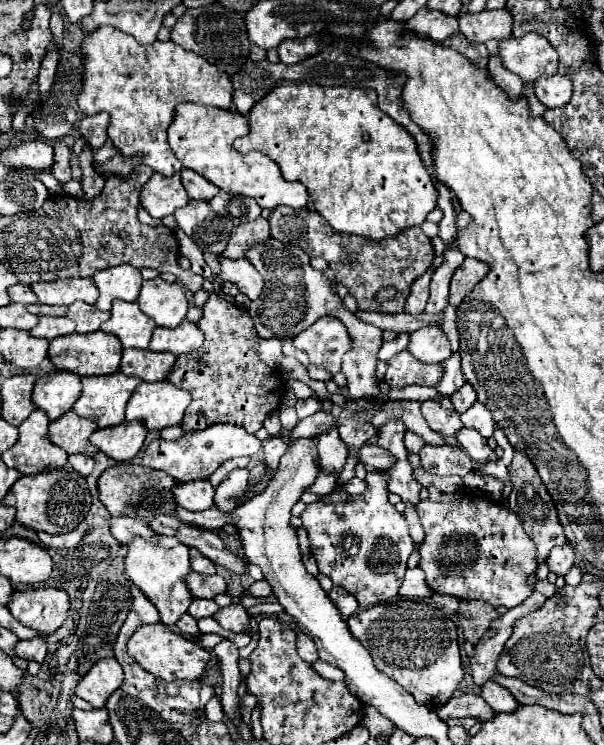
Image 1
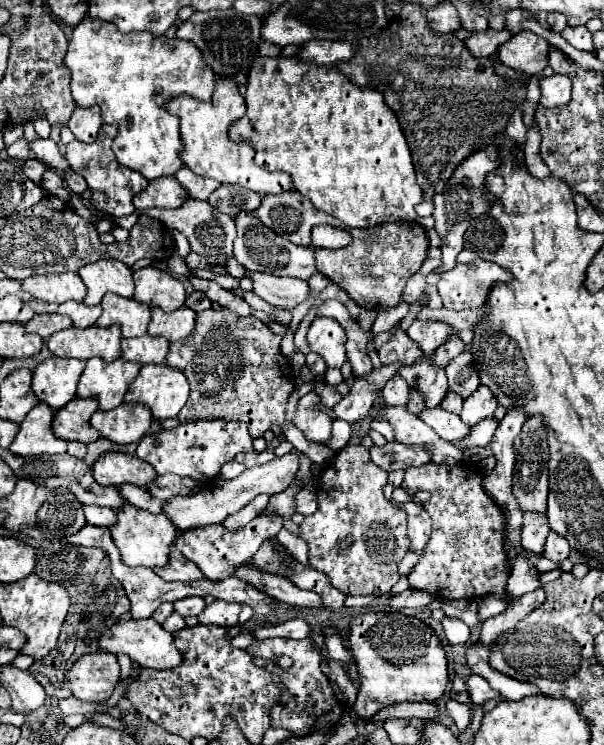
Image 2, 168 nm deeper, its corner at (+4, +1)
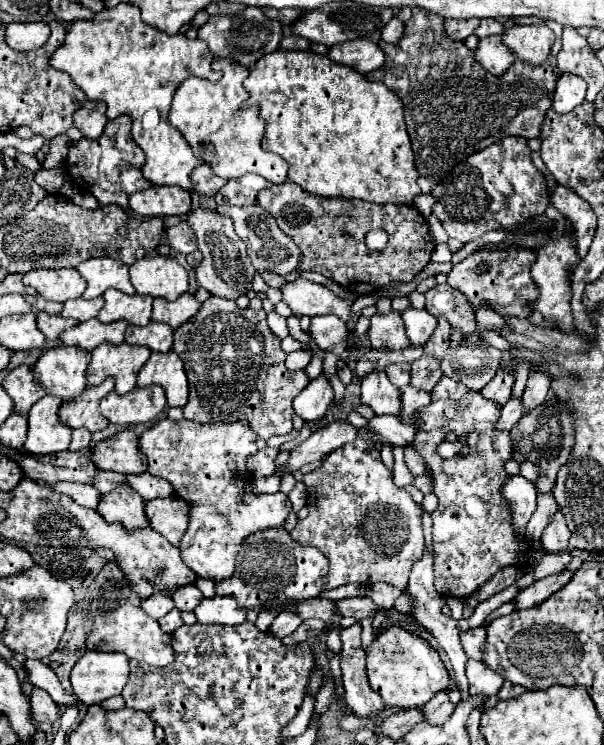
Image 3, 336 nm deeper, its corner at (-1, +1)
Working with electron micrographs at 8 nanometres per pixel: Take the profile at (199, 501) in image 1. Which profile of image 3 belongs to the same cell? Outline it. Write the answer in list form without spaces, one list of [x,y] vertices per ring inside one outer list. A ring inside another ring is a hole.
[[[148,472],[138,474],[138,476],[126,476],[128,484],[144,498],[144,500],[152,500],[152,498],[168,498],[174,494],[172,484],[168,484],[162,478],[156,478]]]

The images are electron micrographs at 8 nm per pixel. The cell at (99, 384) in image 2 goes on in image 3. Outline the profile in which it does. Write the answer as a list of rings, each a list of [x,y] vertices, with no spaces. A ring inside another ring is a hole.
[[[100,344],[100,348],[92,350],[92,360],[86,370],[88,386],[98,386],[106,378],[114,378],[114,392],[128,394],[134,390],[138,372],[148,358],[148,348],[130,344],[120,344],[120,348],[116,348],[112,344]]]

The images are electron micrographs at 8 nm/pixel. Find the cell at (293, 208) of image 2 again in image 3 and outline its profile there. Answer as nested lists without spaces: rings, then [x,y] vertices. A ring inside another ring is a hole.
[[[294,182],[264,188],[258,196],[258,204],[268,210],[276,218],[280,230],[300,246],[300,270],[320,272],[344,286],[348,292],[354,290],[358,296],[370,294],[384,286],[414,280],[430,262],[430,254],[436,246],[424,216],[414,206],[406,204],[320,200],[320,196],[304,192]],[[372,228],[382,228],[388,232],[388,246],[382,252],[368,252],[364,244],[364,236]],[[344,232],[348,232],[352,238],[348,240]]]

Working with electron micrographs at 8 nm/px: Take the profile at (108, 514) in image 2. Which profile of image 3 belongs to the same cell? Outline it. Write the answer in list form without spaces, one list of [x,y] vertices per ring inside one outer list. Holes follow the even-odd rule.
[[[56,484],[56,492],[68,494],[74,502],[90,510],[98,510],[102,496],[94,486],[86,486],[86,484]]]

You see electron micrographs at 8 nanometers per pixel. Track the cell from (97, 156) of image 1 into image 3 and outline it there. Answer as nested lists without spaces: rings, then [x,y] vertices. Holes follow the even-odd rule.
[[[118,116],[106,124],[100,140],[80,138],[78,142],[70,144],[66,170],[80,188],[90,192],[100,202],[100,206],[118,204],[122,210],[130,210],[128,204],[130,194],[152,186],[140,172],[144,164],[144,152],[140,152],[140,148],[130,138],[130,126],[132,126],[130,122],[132,120],[128,120],[128,116]]]

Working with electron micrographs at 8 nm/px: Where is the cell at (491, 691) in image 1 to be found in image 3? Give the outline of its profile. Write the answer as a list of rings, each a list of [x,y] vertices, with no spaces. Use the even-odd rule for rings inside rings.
[[[468,660],[466,676],[470,682],[470,696],[496,696],[504,684],[500,674],[476,660]]]

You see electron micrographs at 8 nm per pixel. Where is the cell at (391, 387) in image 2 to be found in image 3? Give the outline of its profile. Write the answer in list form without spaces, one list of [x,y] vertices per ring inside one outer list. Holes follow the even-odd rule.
[[[390,364],[386,366],[386,374],[390,382],[398,388],[410,384],[410,364]]]

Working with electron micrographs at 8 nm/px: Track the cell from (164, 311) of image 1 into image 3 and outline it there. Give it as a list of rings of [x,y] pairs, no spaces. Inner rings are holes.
[[[166,256],[136,260],[130,266],[130,280],[138,294],[170,302],[188,292],[188,272],[174,258]]]

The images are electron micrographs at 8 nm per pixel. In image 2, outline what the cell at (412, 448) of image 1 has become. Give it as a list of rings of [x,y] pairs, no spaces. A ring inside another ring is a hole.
[[[411,388],[411,400],[407,402],[407,408],[409,408],[413,414],[419,414],[419,410],[425,408],[425,398],[423,398],[423,394],[421,394],[417,388]]]

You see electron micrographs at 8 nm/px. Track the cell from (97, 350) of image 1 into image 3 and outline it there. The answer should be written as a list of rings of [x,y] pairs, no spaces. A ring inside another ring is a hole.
[[[92,318],[84,324],[78,324],[74,328],[68,328],[62,332],[60,340],[64,346],[76,346],[84,350],[94,350],[96,346],[110,342],[110,344],[124,344],[124,332],[126,332],[124,320],[112,322],[112,324],[102,324],[100,320]]]

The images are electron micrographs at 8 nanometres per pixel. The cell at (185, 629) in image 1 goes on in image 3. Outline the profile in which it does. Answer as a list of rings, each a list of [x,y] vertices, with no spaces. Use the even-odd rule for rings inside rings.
[[[174,608],[174,610],[170,610],[168,612],[168,616],[164,618],[164,620],[160,620],[160,628],[164,630],[164,632],[168,632],[168,634],[172,634],[176,628],[180,628],[184,622],[182,622],[182,618],[180,618],[180,612]]]

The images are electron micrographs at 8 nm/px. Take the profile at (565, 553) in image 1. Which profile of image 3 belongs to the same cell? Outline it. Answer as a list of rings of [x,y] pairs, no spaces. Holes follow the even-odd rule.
[[[558,510],[554,516],[554,522],[544,530],[540,544],[548,554],[560,554],[568,550],[568,540],[570,540],[570,530],[566,526],[564,516],[560,516],[560,510]]]

